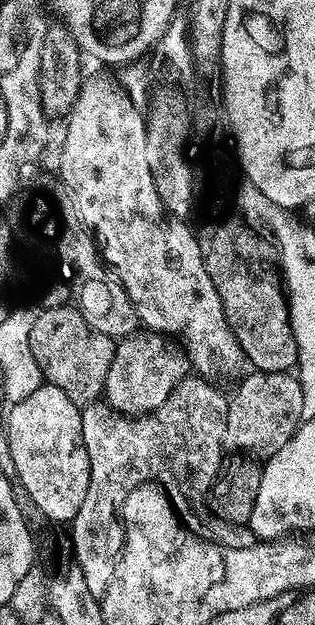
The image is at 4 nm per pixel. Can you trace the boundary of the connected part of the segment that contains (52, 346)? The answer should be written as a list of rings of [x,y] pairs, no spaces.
[[[73,305],[39,311],[34,314],[30,329],[30,347],[43,379],[75,406],[91,405],[103,393],[103,382],[114,356],[115,339],[92,329]]]

